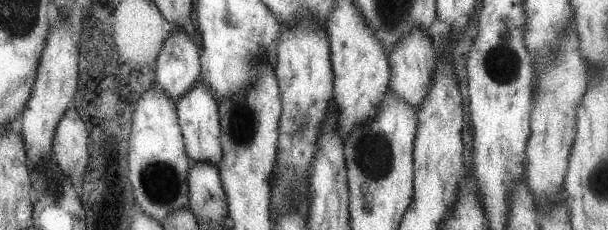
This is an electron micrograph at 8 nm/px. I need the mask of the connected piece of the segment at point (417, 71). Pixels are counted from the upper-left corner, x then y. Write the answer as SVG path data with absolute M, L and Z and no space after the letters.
M413 29L405 34L387 56L389 64L389 81L387 88L402 102L415 108L423 101L429 89L432 74L437 66L437 56L432 49L431 40L423 29Z

